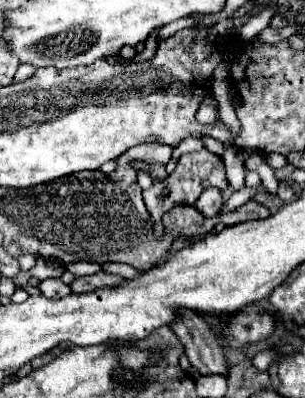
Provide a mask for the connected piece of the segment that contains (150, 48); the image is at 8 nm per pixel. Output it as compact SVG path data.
M160 29L154 30L151 33L151 35L148 37L148 41L145 42L145 49L142 51L142 53L135 56L134 62L138 63L140 61L146 61L154 56L157 48L156 41L158 41L158 33L160 33Z

